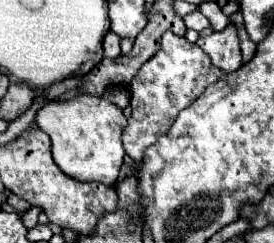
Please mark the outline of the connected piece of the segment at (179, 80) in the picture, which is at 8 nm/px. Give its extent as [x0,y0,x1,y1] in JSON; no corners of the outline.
[121,34,225,162]

